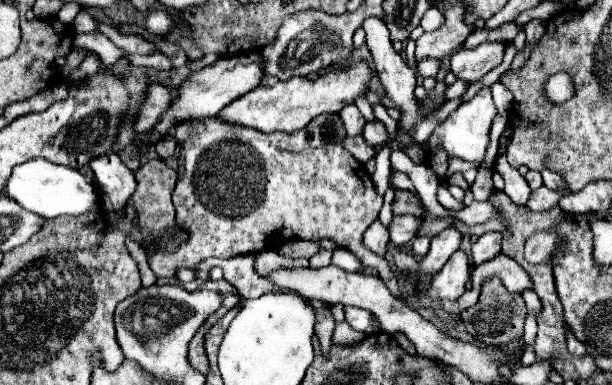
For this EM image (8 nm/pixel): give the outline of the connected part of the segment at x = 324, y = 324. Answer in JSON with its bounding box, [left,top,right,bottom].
[305,298,335,358]

